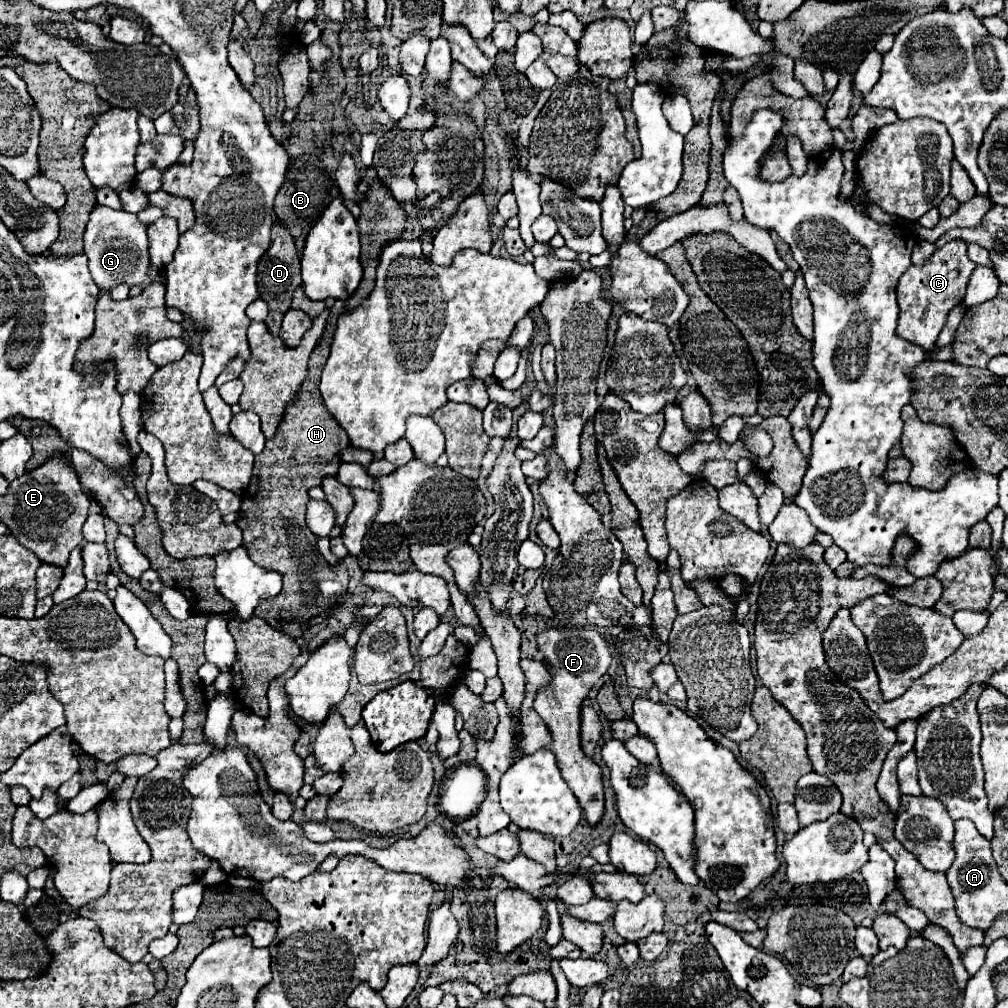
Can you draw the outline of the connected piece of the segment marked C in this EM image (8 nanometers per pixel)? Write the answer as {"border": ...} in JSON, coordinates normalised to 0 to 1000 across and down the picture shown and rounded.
{"border":[[[944,237],[937,245],[929,247],[917,265],[903,263],[903,267],[893,275],[889,287],[893,303],[891,332],[917,344],[919,348],[925,348],[929,342],[929,334],[937,324],[940,309],[954,301],[966,265],[968,263],[960,257],[960,241],[956,241],[954,237]]]}

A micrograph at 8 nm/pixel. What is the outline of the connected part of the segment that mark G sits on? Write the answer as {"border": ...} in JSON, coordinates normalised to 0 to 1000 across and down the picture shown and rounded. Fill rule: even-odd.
{"border":[[[103,203],[91,207],[89,219],[83,229],[83,251],[89,261],[91,277],[99,287],[111,287],[117,281],[147,283],[151,279],[163,279],[163,269],[153,267],[147,257],[147,235],[145,223],[141,223],[133,211],[113,209]]]}

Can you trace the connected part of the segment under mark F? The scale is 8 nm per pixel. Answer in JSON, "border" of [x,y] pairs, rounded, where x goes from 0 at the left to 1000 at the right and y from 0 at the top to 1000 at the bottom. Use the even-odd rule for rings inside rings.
{"border":[[[560,622],[560,624],[544,624],[534,630],[534,642],[540,648],[542,658],[546,658],[548,678],[540,682],[532,695],[530,703],[540,713],[548,727],[548,747],[554,753],[556,765],[563,781],[575,795],[579,809],[585,818],[591,818],[599,807],[599,781],[595,773],[595,761],[577,749],[575,741],[575,699],[589,678],[601,668],[605,660],[605,646],[599,632],[589,624],[573,624],[573,622]]]}

